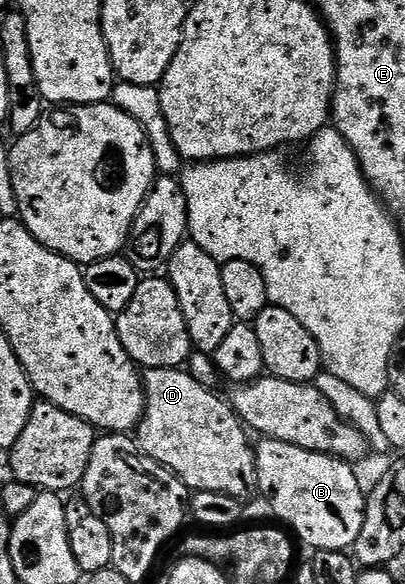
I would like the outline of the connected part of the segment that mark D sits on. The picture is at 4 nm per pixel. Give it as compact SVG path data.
M185 368L144 371L145 416L135 431L135 441L142 454L166 466L190 491L223 492L233 498L248 499L248 494L257 490L257 456L251 442L249 446L247 427L226 399L224 402L219 395L212 394L187 371Z

